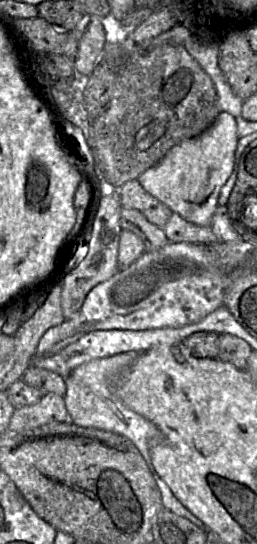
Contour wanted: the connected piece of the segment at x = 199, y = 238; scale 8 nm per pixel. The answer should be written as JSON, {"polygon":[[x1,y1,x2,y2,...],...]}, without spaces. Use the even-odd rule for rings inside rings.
{"polygon":[[174,212,163,229,169,242,188,244,222,242,211,227,203,227,190,223]]}

